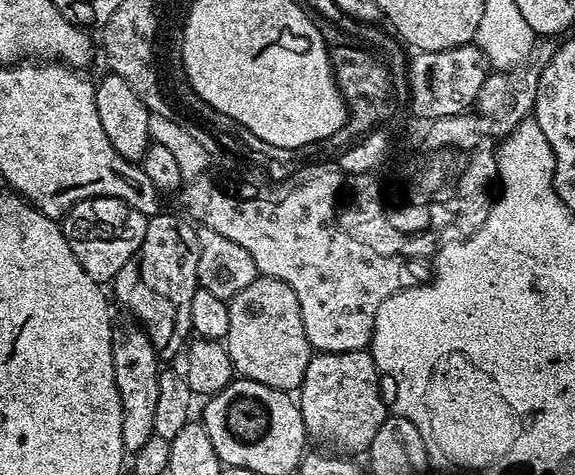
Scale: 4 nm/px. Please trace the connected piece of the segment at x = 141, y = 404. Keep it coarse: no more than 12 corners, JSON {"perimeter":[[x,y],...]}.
{"perimeter":[[140,325],[113,331],[126,451],[155,428],[159,359]]}

